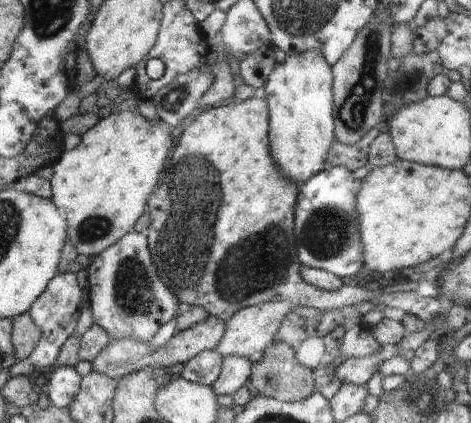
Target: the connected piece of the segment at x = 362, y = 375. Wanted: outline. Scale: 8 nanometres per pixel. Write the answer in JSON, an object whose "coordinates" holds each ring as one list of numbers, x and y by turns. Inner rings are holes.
{"coordinates":[[380,349,372,356,364,358,347,358,331,373,346,384,355,384,356,386,366,385,368,380,378,371,380,362,384,362,388,358,388,354]]}

